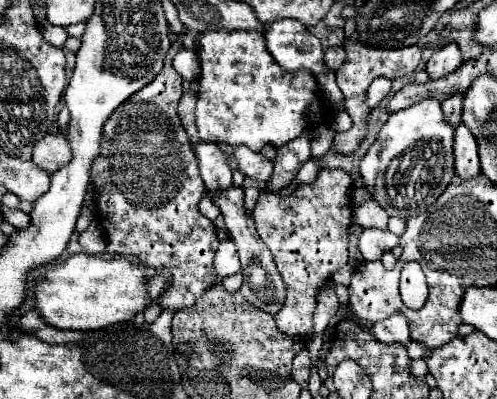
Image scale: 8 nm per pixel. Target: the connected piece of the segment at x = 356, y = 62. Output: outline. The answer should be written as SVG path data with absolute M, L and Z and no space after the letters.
M344 40L342 46L346 48L346 60L340 66L340 70L336 72L336 82L338 82L340 90L344 92L346 112L350 114L350 118L354 118L354 126L348 132L334 136L332 150L342 156L348 156L348 154L354 154L358 150L358 146L362 144L362 140L366 138L366 124L370 118L370 108L366 106L366 90L372 84L372 80L380 78L380 76L394 80L394 78L401 78L414 72L420 64L422 50L420 50L420 46L408 46L408 48L396 48L396 50L372 48L358 40Z

